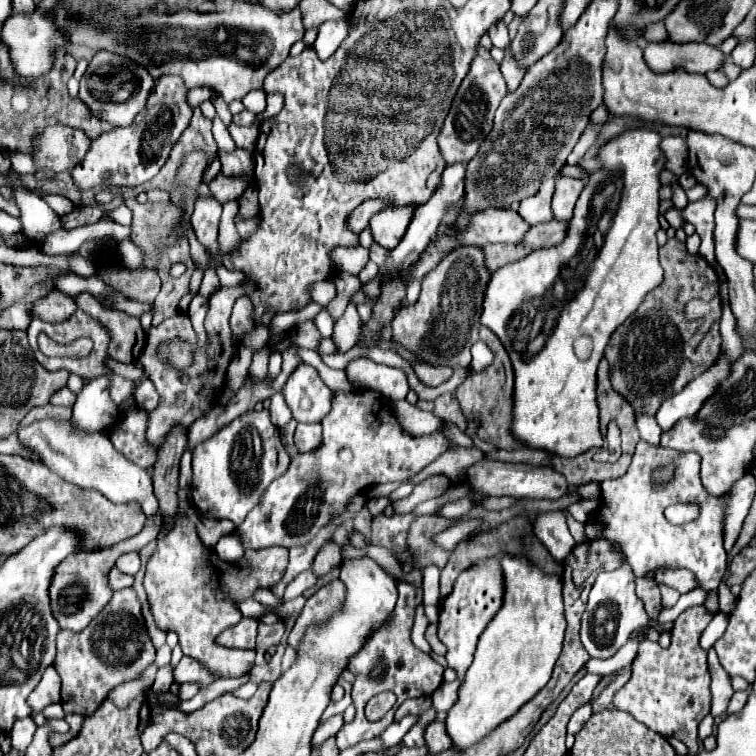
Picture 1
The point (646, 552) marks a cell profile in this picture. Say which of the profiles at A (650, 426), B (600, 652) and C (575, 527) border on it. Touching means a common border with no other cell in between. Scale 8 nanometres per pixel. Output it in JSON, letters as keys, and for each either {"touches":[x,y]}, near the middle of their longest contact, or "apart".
{"A":{"touches":[649,442]},"B":{"touches":[626,557]},"C":{"touches":[584,531]}}

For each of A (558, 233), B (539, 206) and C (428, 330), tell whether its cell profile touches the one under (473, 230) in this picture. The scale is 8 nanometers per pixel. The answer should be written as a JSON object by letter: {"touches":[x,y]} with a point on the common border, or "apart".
{"A":{"touches":[524,234]},"B":{"touches":[523,219]},"C":{"touches":[471,244]}}

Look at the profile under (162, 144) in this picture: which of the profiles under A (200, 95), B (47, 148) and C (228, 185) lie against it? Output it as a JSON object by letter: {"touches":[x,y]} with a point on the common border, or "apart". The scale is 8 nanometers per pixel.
{"A":{"touches":[187,100]},"B":{"touches":[83,156]},"C":"apart"}

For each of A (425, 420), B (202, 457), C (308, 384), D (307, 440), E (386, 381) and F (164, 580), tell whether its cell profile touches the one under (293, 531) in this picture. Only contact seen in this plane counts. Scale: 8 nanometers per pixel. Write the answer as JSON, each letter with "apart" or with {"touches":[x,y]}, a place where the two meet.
{"A":{"touches":[404,428]},"B":{"touches":[264,492]},"C":{"touches":[330,408]},"D":{"touches":[318,445]},"E":{"touches":[374,391]},"F":{"touches":[267,547]}}

